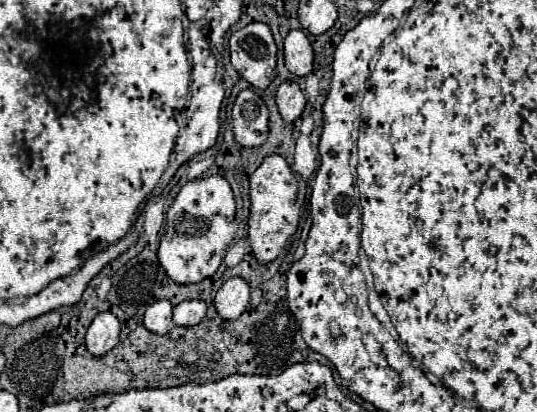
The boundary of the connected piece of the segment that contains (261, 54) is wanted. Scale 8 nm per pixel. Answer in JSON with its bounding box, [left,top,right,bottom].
[229,23,277,89]

